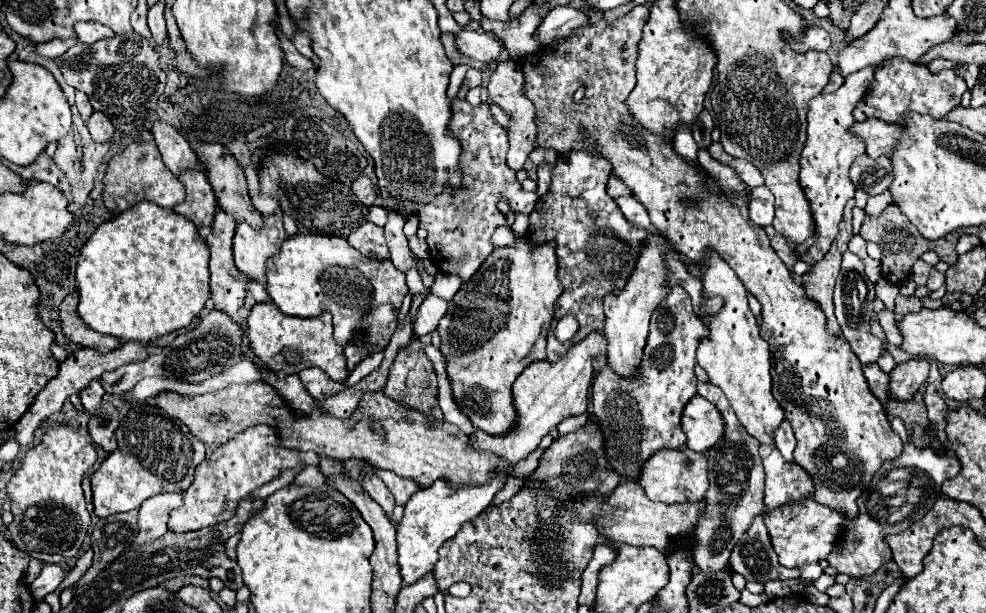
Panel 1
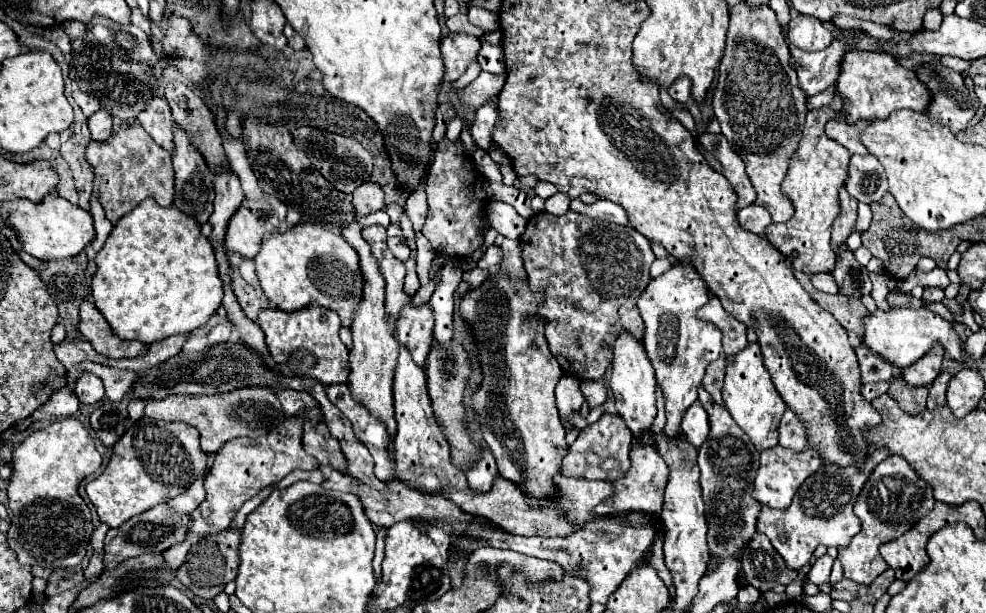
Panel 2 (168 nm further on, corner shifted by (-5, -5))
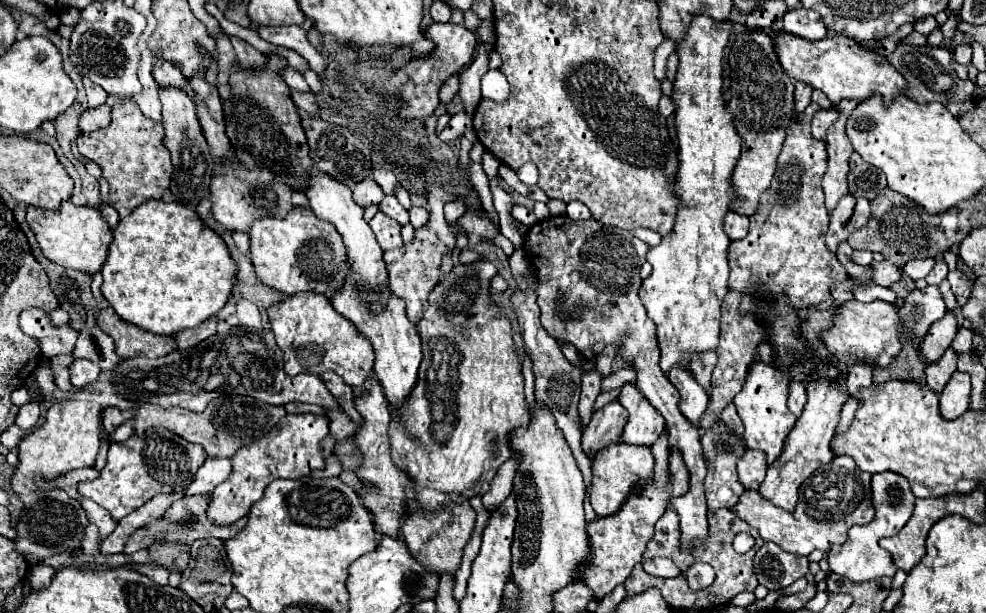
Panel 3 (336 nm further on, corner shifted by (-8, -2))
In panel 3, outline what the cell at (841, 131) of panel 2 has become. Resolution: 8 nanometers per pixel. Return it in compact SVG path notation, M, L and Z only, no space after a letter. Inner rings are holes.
M818 110L812 118L812 138L826 140L826 132L832 126L832 122L838 118L836 110Z

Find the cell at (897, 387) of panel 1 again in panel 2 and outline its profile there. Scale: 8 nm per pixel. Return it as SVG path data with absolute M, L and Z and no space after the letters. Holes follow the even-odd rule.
M935 347L931 349L921 361L915 361L913 365L903 369L903 381L909 387L925 387L935 381L935 377L941 373L941 361L943 361L943 349Z

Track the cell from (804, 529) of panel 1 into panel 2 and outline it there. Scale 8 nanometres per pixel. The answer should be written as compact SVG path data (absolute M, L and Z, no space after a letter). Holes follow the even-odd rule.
M873 449L869 461L861 469L857 467L841 469L837 465L829 465L825 469L821 467L815 475L809 477L809 481L805 481L805 485L799 487L799 491L793 497L793 503L787 509L781 511L763 505L757 519L757 531L771 539L777 553L785 559L785 565L795 571L803 569L811 561L817 545L825 545L825 547L849 545L851 537L859 531L861 525L861 521L853 513L857 495L863 483L867 481L867 477L871 475L871 471L889 455L891 455L889 449ZM803 511L815 511L815 515L805 515Z

